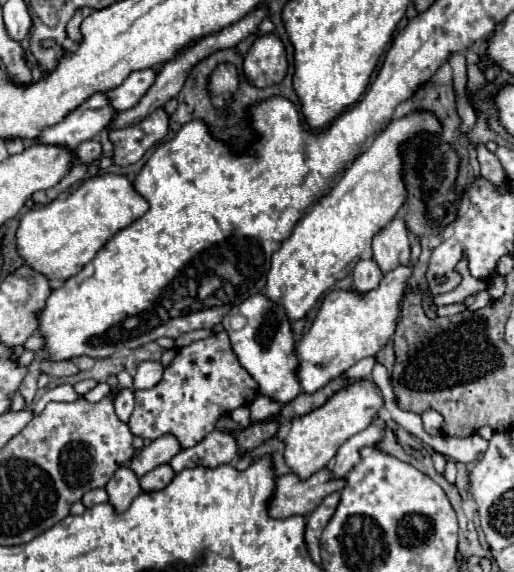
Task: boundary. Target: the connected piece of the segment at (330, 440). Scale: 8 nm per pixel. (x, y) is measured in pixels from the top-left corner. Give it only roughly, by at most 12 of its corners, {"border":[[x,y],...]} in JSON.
{"border":[[356,379],[292,421],[286,465],[308,479],[364,431],[384,399]]}

